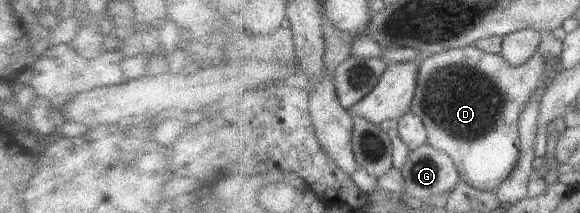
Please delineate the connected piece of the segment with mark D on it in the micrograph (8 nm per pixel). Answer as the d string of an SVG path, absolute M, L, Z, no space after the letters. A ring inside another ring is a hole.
M476 44L467 46L467 49L443 51L433 57L428 55L419 75L419 87L412 112L420 115L431 129L428 143L453 157L463 180L478 189L496 192L522 160L523 113L535 97L548 91L561 71L562 57L544 54L541 49L527 64L521 66L510 65L502 53L485 53Z

